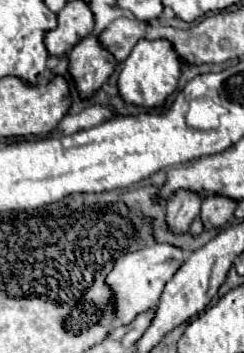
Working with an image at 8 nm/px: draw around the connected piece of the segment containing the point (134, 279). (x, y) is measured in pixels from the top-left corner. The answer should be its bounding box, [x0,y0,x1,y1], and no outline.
[105,243,181,325]

